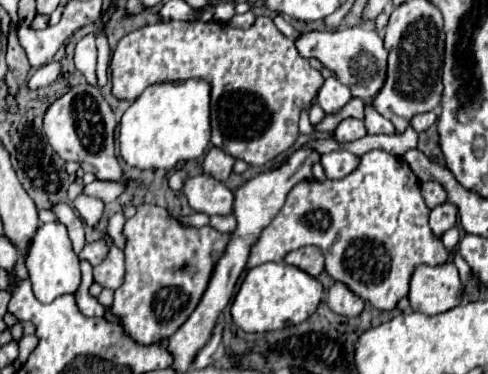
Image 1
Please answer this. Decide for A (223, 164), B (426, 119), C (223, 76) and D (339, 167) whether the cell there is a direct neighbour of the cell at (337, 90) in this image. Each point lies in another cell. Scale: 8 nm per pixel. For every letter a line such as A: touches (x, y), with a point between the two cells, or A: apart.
A: apart
B: apart
C: touches (319, 91)
D: apart

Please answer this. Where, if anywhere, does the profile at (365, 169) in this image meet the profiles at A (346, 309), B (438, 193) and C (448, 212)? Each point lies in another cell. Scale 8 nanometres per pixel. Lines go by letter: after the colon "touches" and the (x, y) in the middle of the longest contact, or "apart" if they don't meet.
A: touches (352, 290)
B: touches (423, 197)
C: touches (430, 228)

